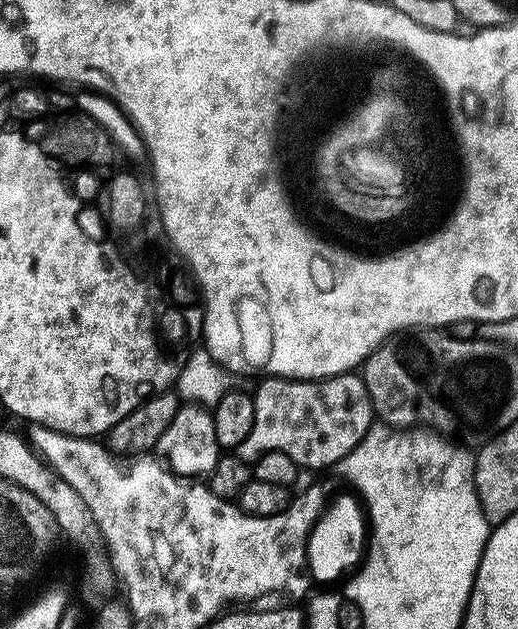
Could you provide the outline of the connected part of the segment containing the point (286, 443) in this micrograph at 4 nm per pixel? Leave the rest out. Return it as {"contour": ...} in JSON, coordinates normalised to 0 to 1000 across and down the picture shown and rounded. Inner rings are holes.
{"contour":[[[533,598],[506,599],[496,620],[486,622],[492,668],[485,674],[485,687],[477,687],[477,700],[461,712],[461,720],[475,731],[492,731],[502,722],[525,715],[546,719],[573,734],[573,725],[604,725],[604,620],[593,620],[593,604],[560,604]]]}

